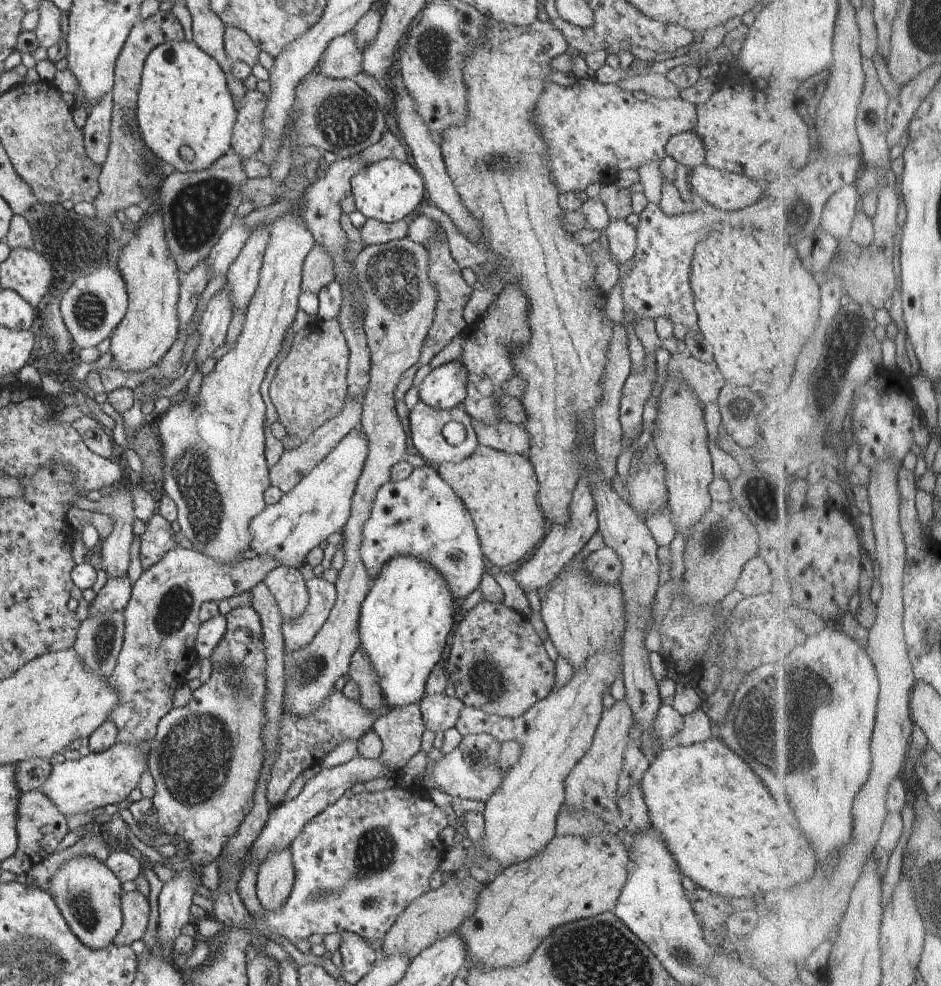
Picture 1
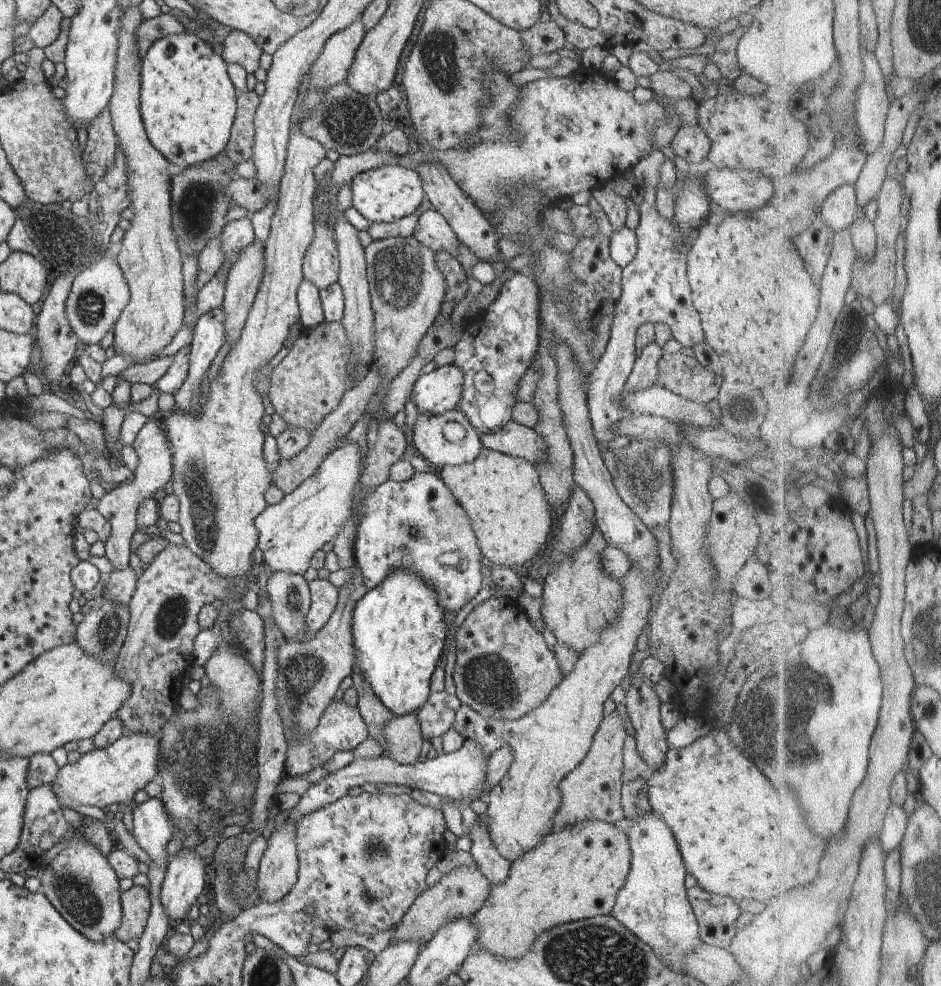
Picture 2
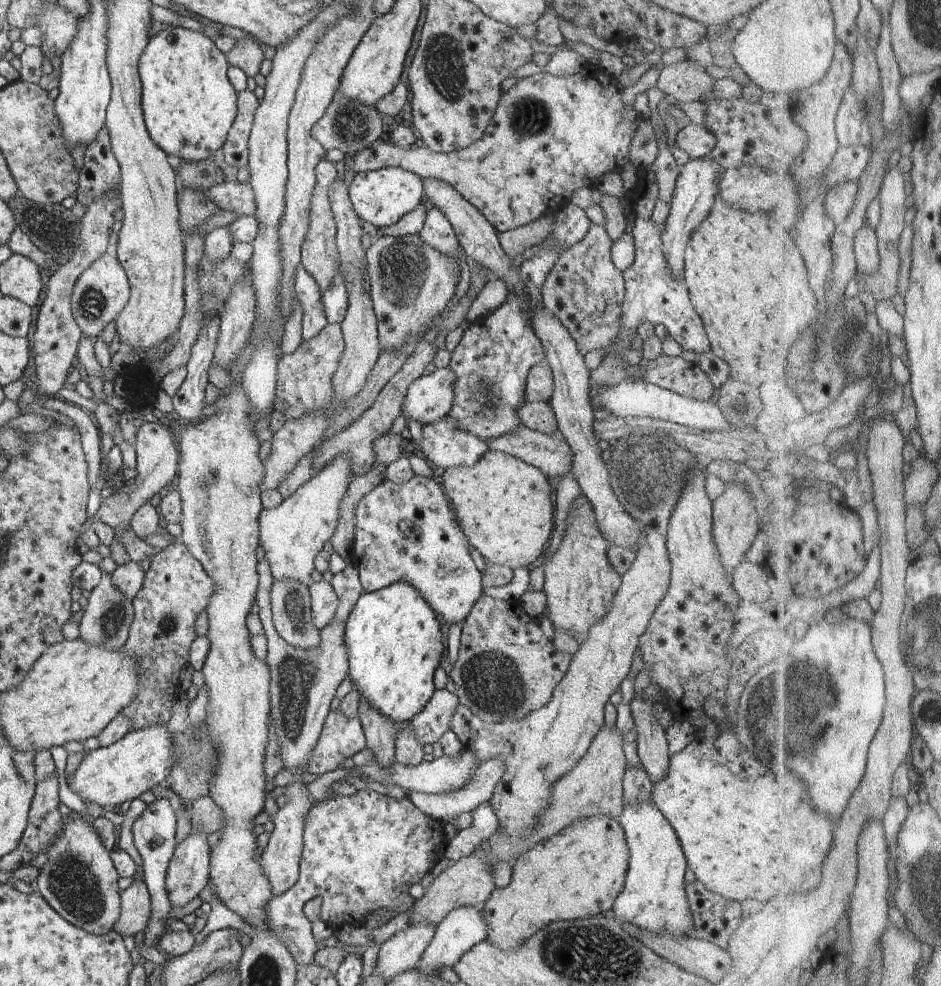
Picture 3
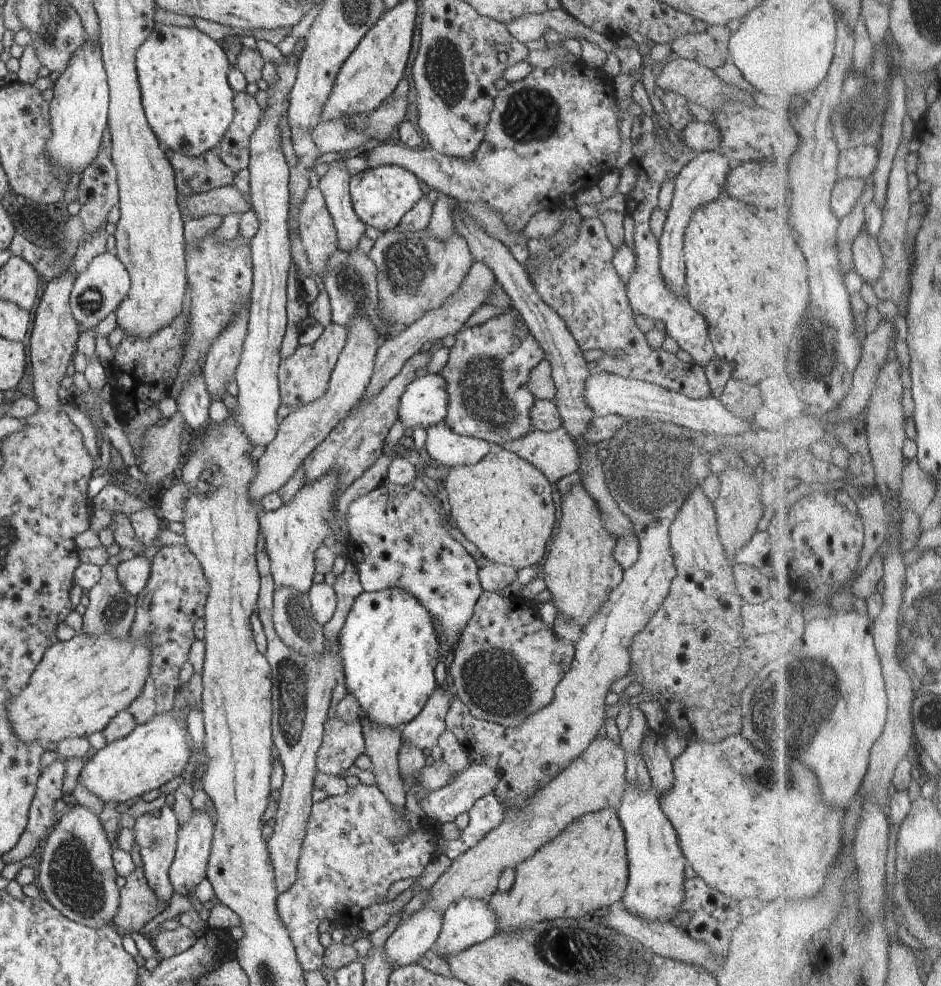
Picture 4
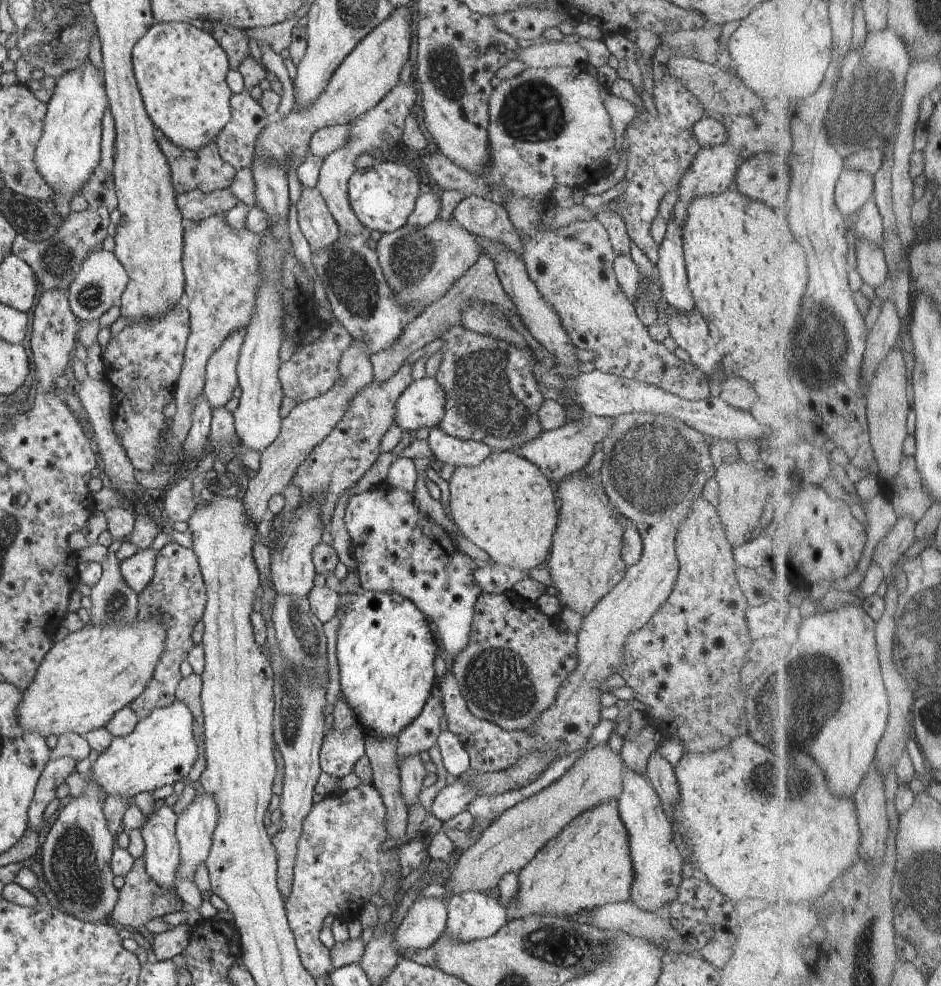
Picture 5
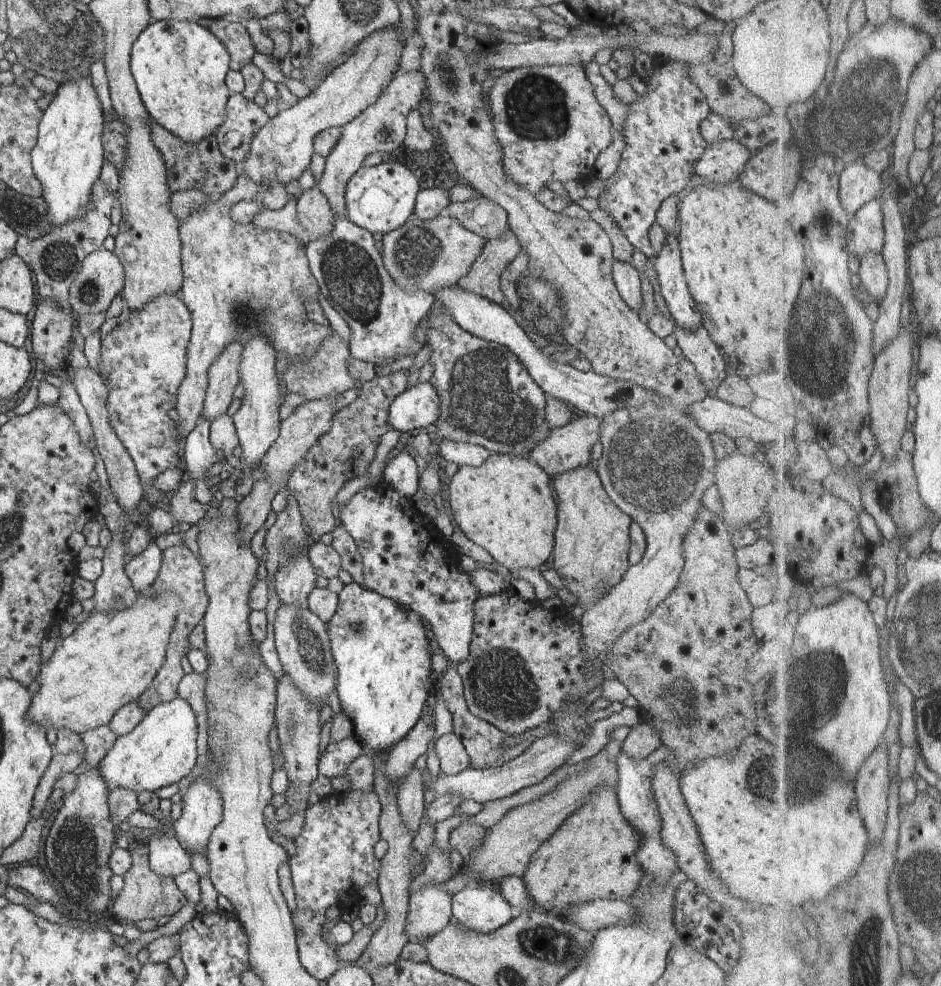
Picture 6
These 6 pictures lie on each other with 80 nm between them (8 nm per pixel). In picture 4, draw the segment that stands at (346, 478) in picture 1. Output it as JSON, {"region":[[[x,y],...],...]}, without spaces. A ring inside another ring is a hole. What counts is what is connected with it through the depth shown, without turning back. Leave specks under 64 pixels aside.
{"region":[[[326,472],[312,483],[303,484],[302,487],[288,500],[288,503],[279,505],[275,510],[258,512],[258,530],[265,540],[265,553],[270,562],[270,574],[275,587],[291,587],[302,593],[307,593],[312,585],[311,579],[317,570],[314,568],[314,552],[322,545],[327,534],[331,534],[329,525],[334,517],[334,496],[338,496],[337,475]]]}

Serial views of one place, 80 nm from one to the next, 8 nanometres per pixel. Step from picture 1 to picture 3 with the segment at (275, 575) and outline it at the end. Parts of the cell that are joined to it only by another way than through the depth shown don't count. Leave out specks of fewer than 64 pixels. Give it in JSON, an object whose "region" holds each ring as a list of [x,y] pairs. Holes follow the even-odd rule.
{"region":[[[272,579],[269,591],[273,626],[283,639],[293,647],[316,647],[319,630],[310,619],[308,585],[293,579]]]}

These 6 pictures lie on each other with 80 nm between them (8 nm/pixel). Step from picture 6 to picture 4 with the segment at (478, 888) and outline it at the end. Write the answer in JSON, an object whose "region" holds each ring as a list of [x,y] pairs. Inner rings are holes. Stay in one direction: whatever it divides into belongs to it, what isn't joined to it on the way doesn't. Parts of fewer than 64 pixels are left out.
{"region":[[[461,898],[451,903],[442,914],[441,926],[431,951],[444,959],[484,941],[495,932],[496,918],[486,900]]]}

